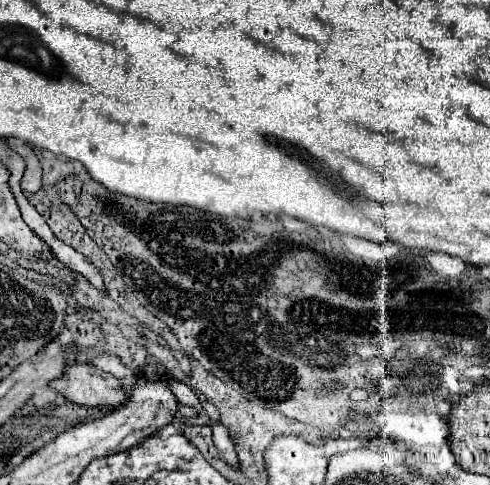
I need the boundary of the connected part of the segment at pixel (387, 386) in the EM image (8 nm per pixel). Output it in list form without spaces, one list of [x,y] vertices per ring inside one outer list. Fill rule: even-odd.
[[[384,374],[378,382],[380,386],[380,394],[382,396],[390,396],[390,394],[396,394],[398,392],[398,384],[400,384],[400,378],[396,376],[390,376],[390,374]]]

